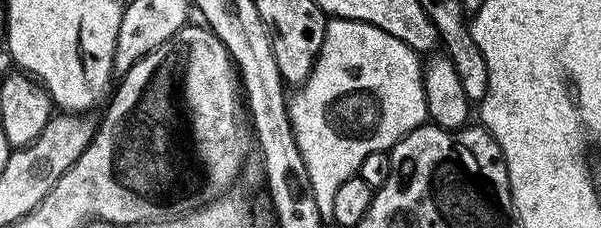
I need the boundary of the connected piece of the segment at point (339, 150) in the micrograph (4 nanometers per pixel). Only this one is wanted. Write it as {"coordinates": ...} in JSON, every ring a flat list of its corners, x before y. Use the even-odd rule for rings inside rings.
{"coordinates":[[332,18,324,27,324,39,322,40,322,48,316,57,316,63,312,65,312,71,308,74,308,79,299,83,297,90,300,91,288,98,288,115,292,121,292,131,296,137,296,143,302,152,302,160,306,164,306,172,310,176,312,190,316,193,316,197,321,200,331,200,334,192,342,184,346,184,346,180,357,177,362,160,366,160,366,156,370,156,370,152,391,151,392,147,397,142,401,142,411,130,416,130,429,121,421,55,417,51,411,50,406,44,402,44,402,40,390,36,390,32,382,32,382,28,374,28,374,24,369,22]]}

